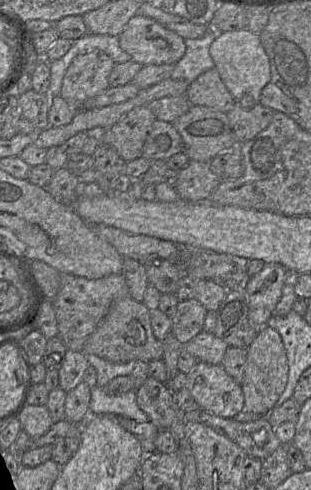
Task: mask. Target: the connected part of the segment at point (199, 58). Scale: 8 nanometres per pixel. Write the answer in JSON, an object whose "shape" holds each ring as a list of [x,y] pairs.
{"shape":[[[211,27],[201,38],[184,39],[185,53],[174,64],[170,78],[183,80],[187,83],[195,80],[199,75],[215,67],[209,54],[209,48],[218,33]]]}

